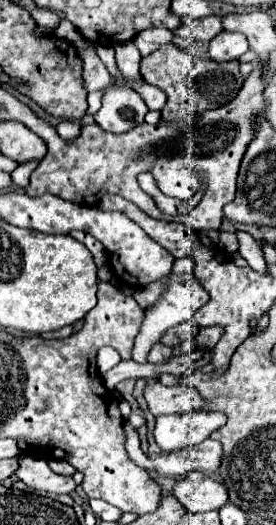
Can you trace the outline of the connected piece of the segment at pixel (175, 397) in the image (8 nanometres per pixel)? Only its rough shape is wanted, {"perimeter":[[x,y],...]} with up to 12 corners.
{"perimeter":[[146,385],[154,417],[200,409],[204,399],[180,385]]}

